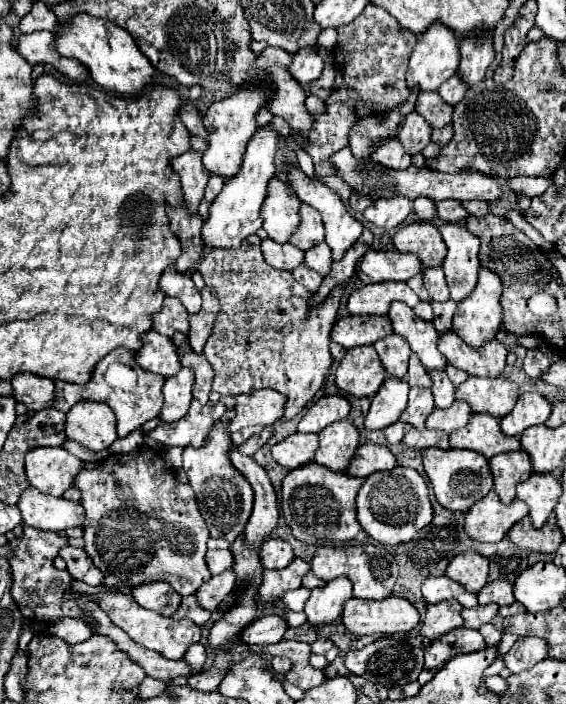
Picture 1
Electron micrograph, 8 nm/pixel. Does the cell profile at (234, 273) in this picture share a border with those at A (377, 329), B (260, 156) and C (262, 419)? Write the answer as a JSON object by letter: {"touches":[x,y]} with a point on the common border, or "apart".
{"A":{"touches":[333,327]},"B":{"touches":[230,249]},"C":{"touches":[269,388]}}

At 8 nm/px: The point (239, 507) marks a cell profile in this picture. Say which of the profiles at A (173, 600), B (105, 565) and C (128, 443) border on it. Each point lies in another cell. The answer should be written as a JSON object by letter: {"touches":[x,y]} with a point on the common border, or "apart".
{"A":"apart","B":{"touches":[199,509]},"C":"apart"}

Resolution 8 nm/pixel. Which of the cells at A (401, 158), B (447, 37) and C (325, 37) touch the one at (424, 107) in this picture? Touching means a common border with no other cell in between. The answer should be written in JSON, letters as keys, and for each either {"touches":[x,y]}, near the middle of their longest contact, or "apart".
{"A":"apart","B":{"touches":[428,91]},"C":"apart"}

